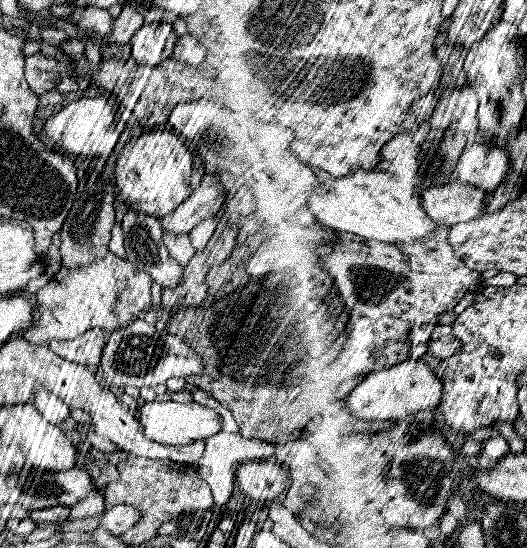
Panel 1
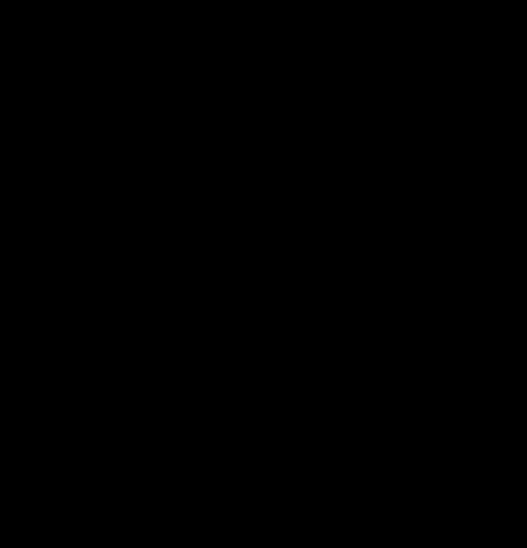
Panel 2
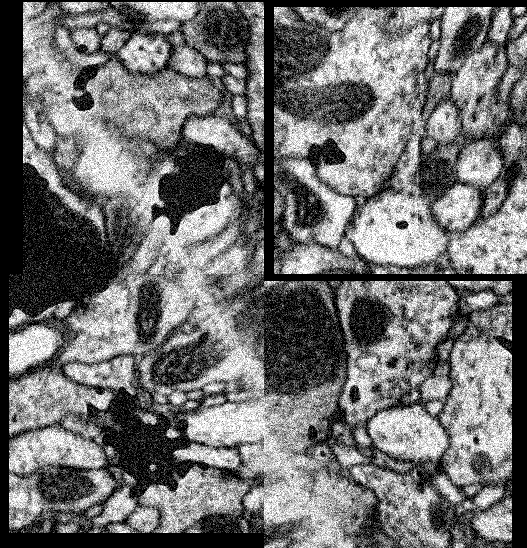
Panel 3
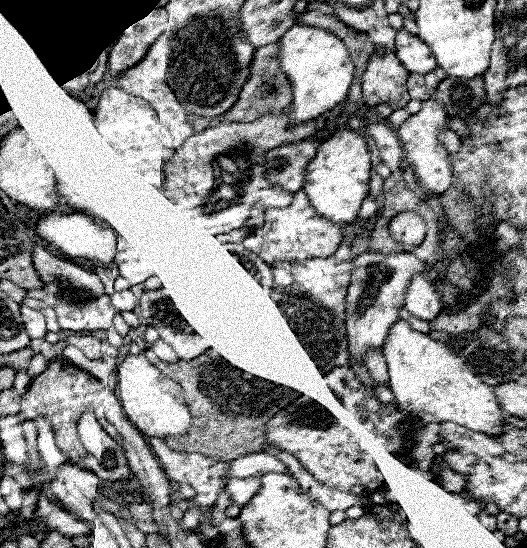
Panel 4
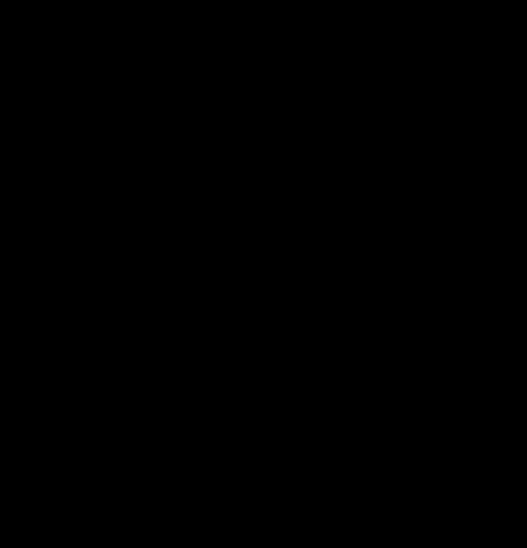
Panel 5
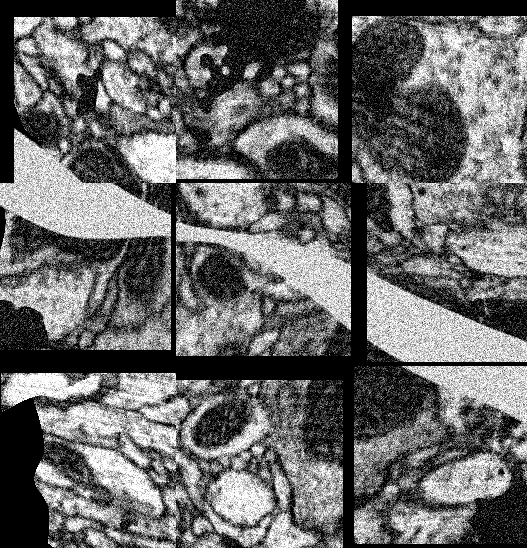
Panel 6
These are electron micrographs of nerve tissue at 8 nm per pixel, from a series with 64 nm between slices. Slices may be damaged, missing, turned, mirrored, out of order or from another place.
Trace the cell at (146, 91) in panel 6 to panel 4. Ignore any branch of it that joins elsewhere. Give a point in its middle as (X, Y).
(265, 11)

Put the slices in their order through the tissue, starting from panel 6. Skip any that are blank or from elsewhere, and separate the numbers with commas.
6, 1, 3, 4

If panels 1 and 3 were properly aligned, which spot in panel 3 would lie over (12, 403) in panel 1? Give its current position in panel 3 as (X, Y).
(37, 425)

